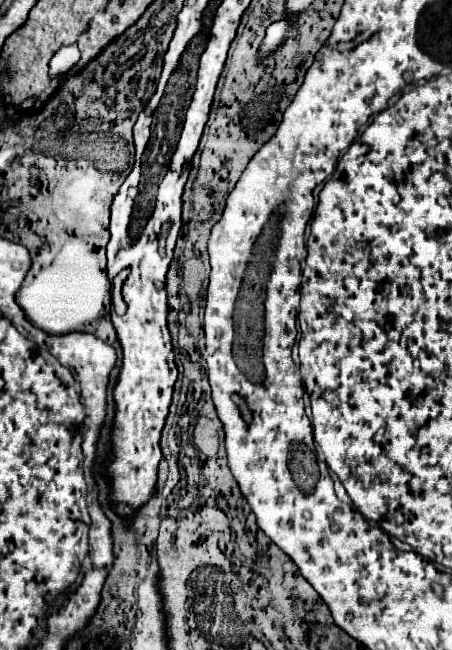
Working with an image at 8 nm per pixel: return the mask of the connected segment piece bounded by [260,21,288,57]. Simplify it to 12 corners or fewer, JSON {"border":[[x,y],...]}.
{"border":[[288,21],[272,23],[266,29],[260,55],[276,51],[286,35]]}

